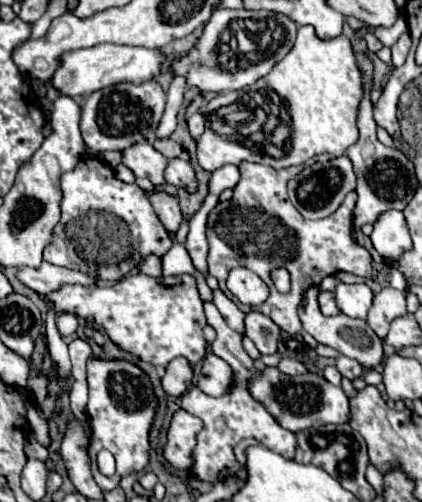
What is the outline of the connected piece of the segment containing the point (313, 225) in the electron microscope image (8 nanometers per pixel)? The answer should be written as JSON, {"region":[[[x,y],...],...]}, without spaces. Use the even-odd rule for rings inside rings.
{"region":[[[242,162],[242,178],[234,188],[232,200],[218,202],[218,206],[208,216],[206,228],[210,244],[208,268],[210,274],[220,282],[222,292],[230,294],[226,288],[226,278],[232,268],[244,266],[256,272],[270,286],[268,302],[256,310],[266,314],[272,322],[276,322],[284,332],[292,336],[302,330],[302,324],[298,320],[298,306],[308,286],[320,284],[324,276],[336,272],[350,272],[364,278],[372,276],[372,258],[368,250],[360,248],[352,236],[352,210],[356,206],[356,192],[350,192],[332,216],[322,220],[306,220],[290,204],[286,192],[288,180],[294,178],[302,168],[304,164],[276,170],[264,164]],[[274,268],[286,268],[290,272],[290,294],[280,294],[274,288],[274,280],[270,276]]]}

